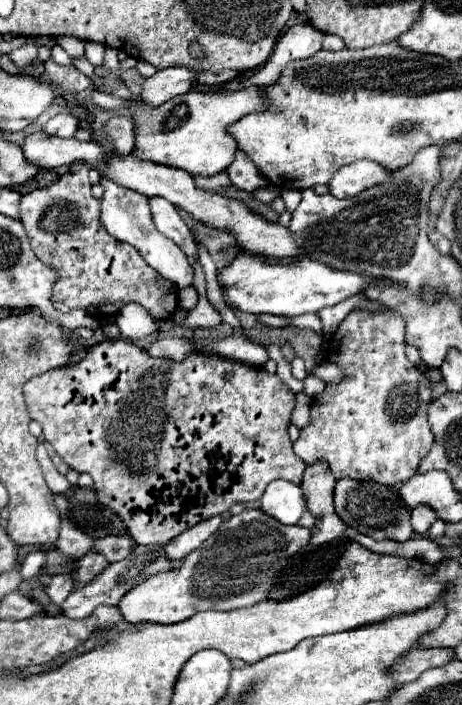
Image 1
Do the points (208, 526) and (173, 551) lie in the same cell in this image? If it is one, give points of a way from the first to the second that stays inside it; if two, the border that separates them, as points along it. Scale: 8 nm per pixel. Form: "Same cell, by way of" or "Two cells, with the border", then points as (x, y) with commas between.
Same cell, by way of (194, 540)

